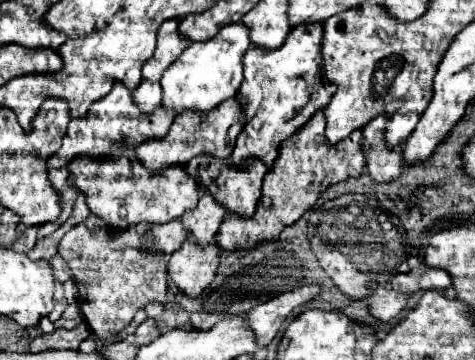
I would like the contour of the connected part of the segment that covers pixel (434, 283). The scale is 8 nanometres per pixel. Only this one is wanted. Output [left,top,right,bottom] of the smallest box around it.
[419,268,451,290]

